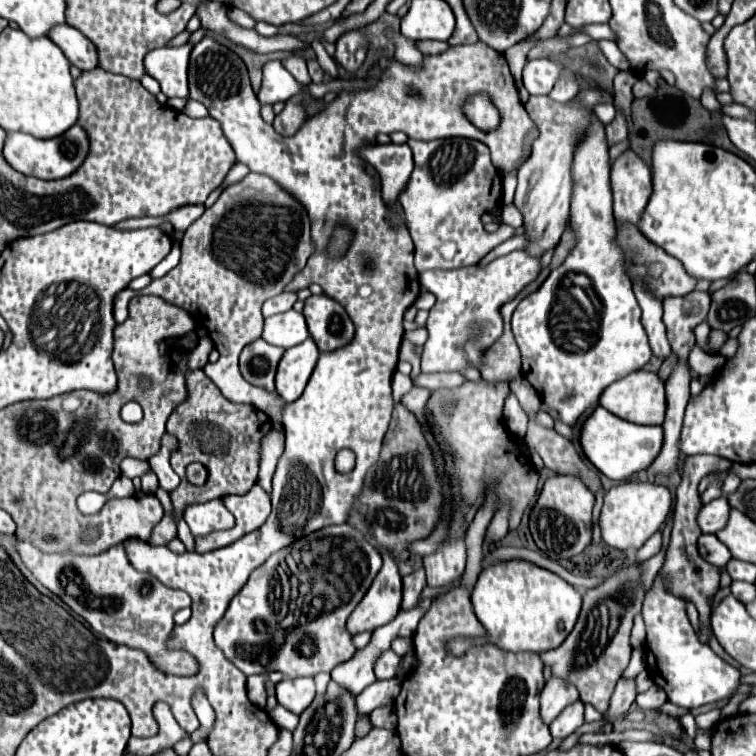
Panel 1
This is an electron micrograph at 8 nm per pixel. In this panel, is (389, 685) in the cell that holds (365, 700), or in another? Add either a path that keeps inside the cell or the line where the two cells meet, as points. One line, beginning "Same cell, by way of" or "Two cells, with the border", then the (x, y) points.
Same cell, by way of (377, 687)

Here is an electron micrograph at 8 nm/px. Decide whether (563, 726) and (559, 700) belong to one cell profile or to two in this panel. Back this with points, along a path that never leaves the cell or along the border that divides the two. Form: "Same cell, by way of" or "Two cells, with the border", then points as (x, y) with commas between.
Two cells, with the border (549, 727), (553, 720), (556, 720), (557, 716), (565, 711), (565, 708), (578, 702), (580, 699)

